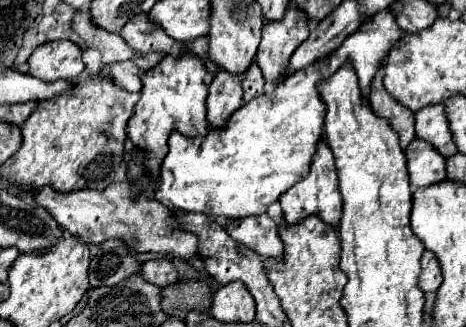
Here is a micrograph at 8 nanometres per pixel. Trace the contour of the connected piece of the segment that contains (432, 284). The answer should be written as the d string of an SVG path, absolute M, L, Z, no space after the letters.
M432 251L422 255L422 273L420 273L420 289L422 291L436 291L442 283L442 269Z

